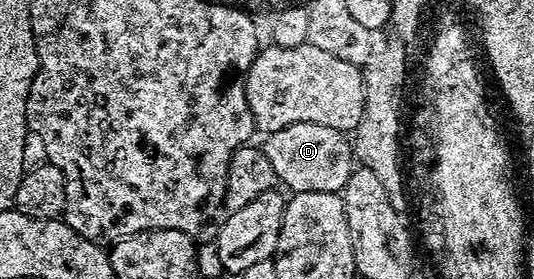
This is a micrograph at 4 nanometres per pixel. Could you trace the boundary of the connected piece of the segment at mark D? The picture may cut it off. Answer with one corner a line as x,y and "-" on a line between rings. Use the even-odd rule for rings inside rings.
297,122
270,133
266,140
263,152
284,189
291,188
292,193
342,193
345,182
349,182
353,171
353,144
344,133
329,126
317,126
317,122

